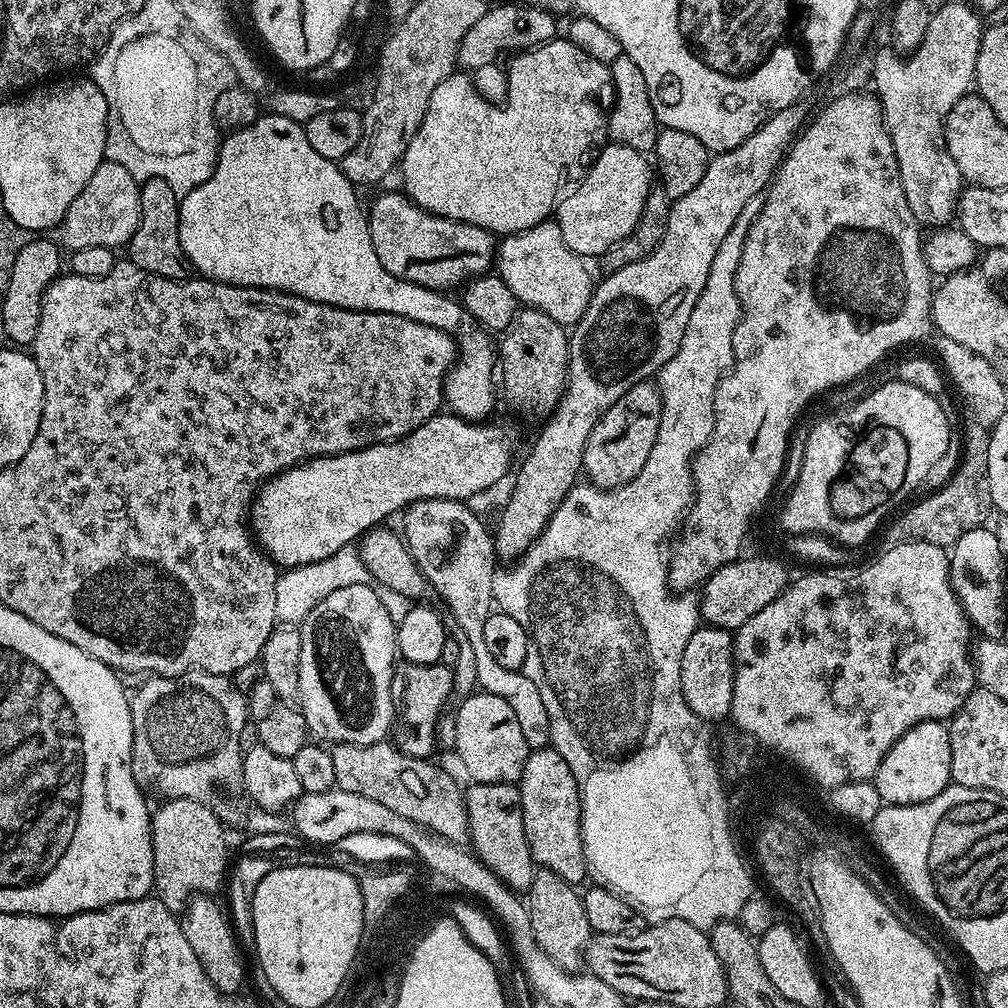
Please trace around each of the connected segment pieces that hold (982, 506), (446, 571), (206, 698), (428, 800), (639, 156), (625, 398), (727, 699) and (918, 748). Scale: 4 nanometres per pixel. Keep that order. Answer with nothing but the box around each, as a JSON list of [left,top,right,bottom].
[[888,358,1004,549],[402,498,552,749],[130,671,250,802],[330,742,469,844],[554,143,654,258],[583,382,662,489],[682,626,736,721],[874,720,952,805]]

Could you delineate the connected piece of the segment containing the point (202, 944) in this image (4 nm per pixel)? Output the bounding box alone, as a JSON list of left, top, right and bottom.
[180,894,244,994]

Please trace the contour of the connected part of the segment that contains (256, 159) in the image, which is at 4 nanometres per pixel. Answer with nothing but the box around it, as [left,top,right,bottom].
[180,114,498,422]

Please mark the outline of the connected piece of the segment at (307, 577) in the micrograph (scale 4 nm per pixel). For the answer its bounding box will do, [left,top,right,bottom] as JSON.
[274,546,370,626]

